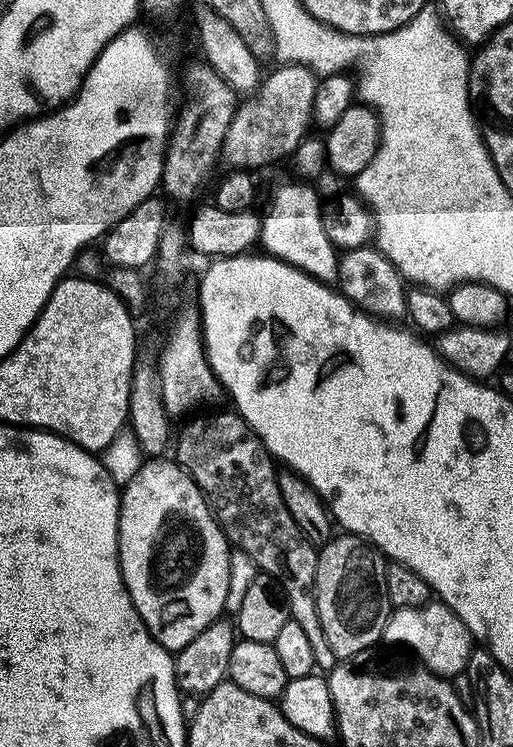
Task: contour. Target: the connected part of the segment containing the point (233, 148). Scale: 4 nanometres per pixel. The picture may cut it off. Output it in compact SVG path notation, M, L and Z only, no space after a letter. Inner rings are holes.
M290 65L276 68L277 72L270 75L260 85L260 89L251 98L245 99L244 105L236 112L236 117L230 120L225 134L222 160L232 170L253 170L264 168L267 164L276 164L279 160L295 157L298 146L309 135L308 127L313 127L313 112L315 110L315 94L318 77L310 68Z

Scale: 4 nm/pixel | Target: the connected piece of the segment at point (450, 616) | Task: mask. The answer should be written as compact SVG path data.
M429 602L423 608L398 608L384 631L384 640L392 644L405 644L419 663L435 676L445 678L463 677L474 651L474 641L470 630L443 602Z

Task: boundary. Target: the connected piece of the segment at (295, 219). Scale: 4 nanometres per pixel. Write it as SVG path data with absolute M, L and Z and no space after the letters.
M295 183L286 184L277 190L268 214L263 217L261 249L272 259L280 260L303 274L314 277L320 284L335 285L340 278L340 256L326 234L323 201L313 185Z

